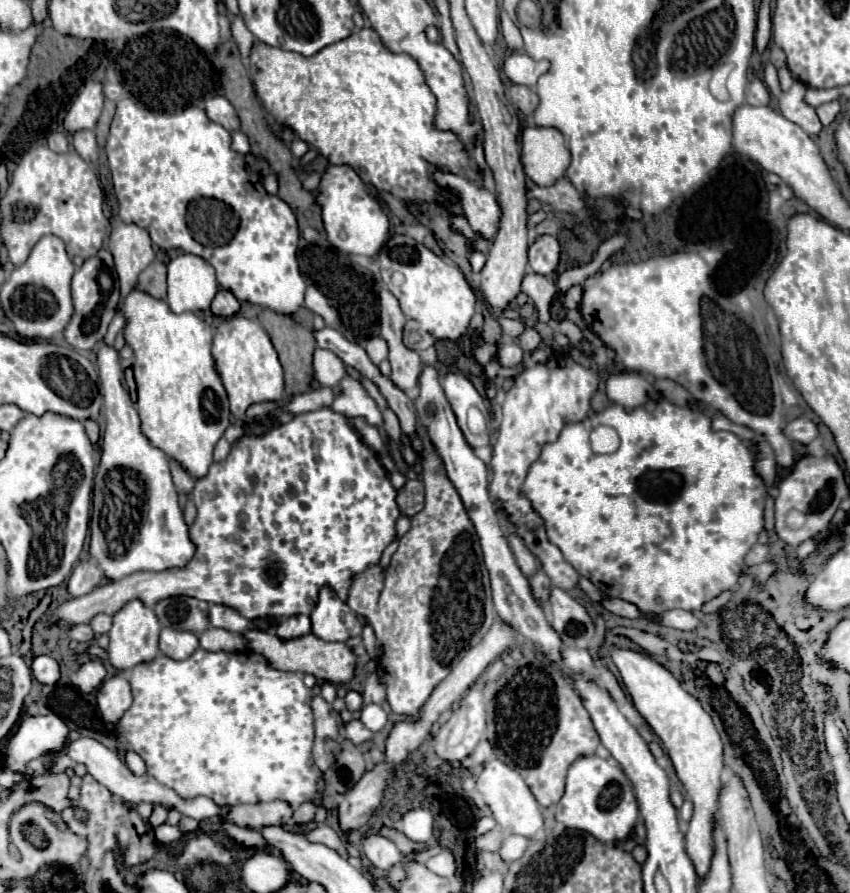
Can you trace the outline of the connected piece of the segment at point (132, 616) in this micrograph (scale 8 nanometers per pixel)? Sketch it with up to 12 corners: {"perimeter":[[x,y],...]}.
{"perimeter":[[139,600],[109,630],[109,662],[129,670],[159,656],[161,624]]}

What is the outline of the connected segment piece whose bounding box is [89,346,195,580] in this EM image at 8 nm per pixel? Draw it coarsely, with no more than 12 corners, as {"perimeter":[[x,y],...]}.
{"perimeter":[[97,348],[105,434],[89,556],[107,580],[195,546],[169,460]]}

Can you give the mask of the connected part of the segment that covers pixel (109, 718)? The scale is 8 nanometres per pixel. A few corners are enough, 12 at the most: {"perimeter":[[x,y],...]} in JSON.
{"perimeter":[[115,674],[97,688],[97,708],[115,724],[131,706],[125,676]]}

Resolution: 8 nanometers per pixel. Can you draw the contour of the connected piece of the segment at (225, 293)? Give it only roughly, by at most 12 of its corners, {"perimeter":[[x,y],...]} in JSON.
{"perimeter":[[219,290],[211,312],[229,318],[239,312],[239,300],[231,290]]}

